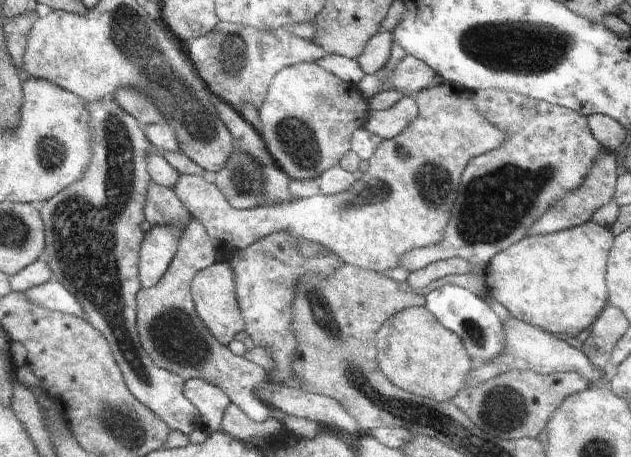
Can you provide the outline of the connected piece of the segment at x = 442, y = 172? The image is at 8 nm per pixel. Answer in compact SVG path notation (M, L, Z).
M447 82L435 87L429 86L418 92L414 99L419 107L419 117L413 119L401 135L383 140L381 145L376 147L373 157L368 159L369 168L363 172L363 177L355 180L353 187L349 187L343 193L337 195L320 193L313 197L273 203L267 207L257 206L248 210L238 210L229 205L214 183L205 181L203 177L180 174L173 190L185 209L205 227L211 243L227 256L277 231L277 233L287 233L297 241L309 240L320 243L329 251L333 251L339 259L343 259L345 264L375 272L394 269L399 266L399 257L403 253L411 249L431 247L443 241L445 229L449 225L451 209L457 199L458 193L455 187L462 180L465 166L473 157L501 147L503 141L507 139L503 131L499 131L479 113L473 103L473 92L463 89L459 84Z

